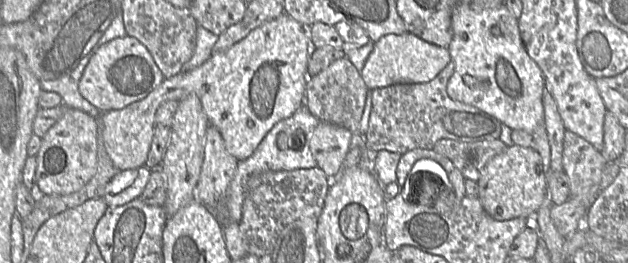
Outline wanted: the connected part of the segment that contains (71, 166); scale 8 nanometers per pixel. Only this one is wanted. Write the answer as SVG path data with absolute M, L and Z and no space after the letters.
M68 107L42 138L37 154L35 183L45 195L67 195L83 188L94 176L98 163L99 121L76 108Z

